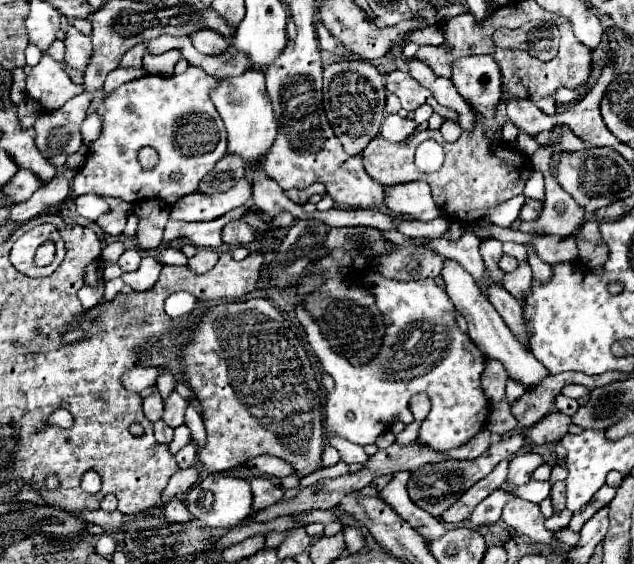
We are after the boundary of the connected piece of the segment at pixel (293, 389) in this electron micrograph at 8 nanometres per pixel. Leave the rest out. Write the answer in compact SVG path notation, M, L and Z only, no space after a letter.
M250 298L250 300L238 300L238 302L228 302L228 304L220 304L216 308L212 308L200 322L198 330L194 332L194 340L190 342L188 350L184 352L182 358L182 366L184 366L184 378L188 380L188 384L192 386L196 398L200 400L200 414L204 418L204 426L208 432L206 438L206 446L198 450L198 460L204 464L204 468L208 472L222 472L222 470L232 470L236 466L242 466L244 462L262 456L262 454L270 454L270 456L278 456L286 462L290 462L296 470L298 476L308 476L310 472L318 470L322 466L322 450L324 450L324 426L322 426L322 418L324 418L324 406L322 406L322 386L316 380L316 372L312 368L312 362L300 342L300 338L296 336L294 328L290 326L290 322L282 316L282 312L278 312L268 300L264 298Z

